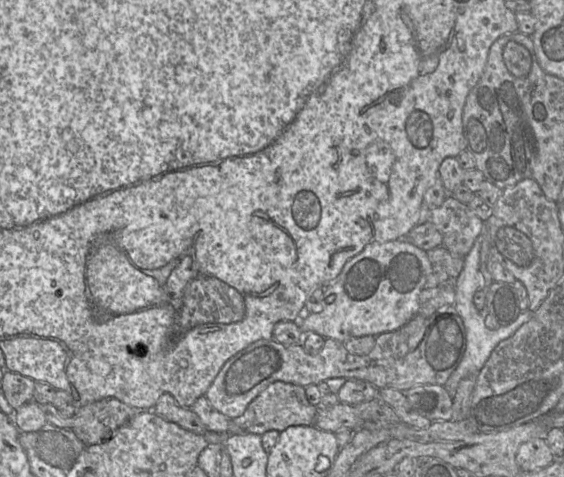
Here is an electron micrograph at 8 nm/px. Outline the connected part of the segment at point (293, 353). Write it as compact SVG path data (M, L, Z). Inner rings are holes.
M445 305L440 307L438 310L436 310L435 313L429 316L422 316L422 315L416 315L413 317L406 325L403 327L391 331L391 332L385 332L381 333L376 336L375 338L375 345L373 349L371 350L370 353L367 355L354 355L348 352L348 350L345 348L344 344L338 340L331 339L331 338L326 338L324 341L324 345L321 348L321 350L315 354L310 354L308 353L301 343L299 344L294 344L294 345L283 345L274 339L270 340L259 340L256 341L249 346L247 346L245 349L241 350L238 352L236 355L231 357L229 360L225 362L221 370L219 371L218 375L212 382L211 386L207 390L205 396L208 399L209 403L211 406L216 409L218 412L224 414L230 419L237 418L241 416L245 410L247 409L248 405L265 389L267 388L270 384L273 382L281 381L281 382L287 382L287 383L292 383L296 385L300 385L303 387L306 387L308 385L318 385L322 381L326 381L328 379L332 378L346 378L348 379L359 379L366 381L372 385L374 385L378 390L383 389L383 388L393 388L399 391L406 391L408 389L411 389L415 386L418 385L425 385L425 384L433 384L433 385L444 385L450 375L453 373L453 371L457 368L459 362L461 361L461 358L464 354L466 347L466 330L463 324L463 320L461 316L458 314L456 308L454 305Z

